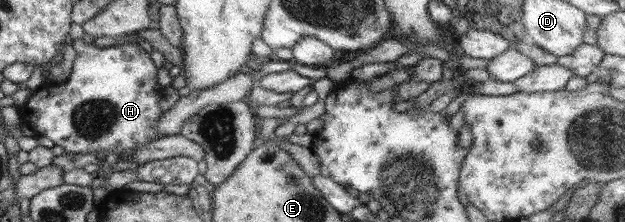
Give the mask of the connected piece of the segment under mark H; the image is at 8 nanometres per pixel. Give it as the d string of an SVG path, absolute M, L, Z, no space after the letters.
M78 39L72 45L78 53L72 74L60 85L46 83L34 91L22 107L23 122L69 154L114 152L120 161L128 161L139 146L162 137L156 130L162 117L157 66L135 43L98 48Z

